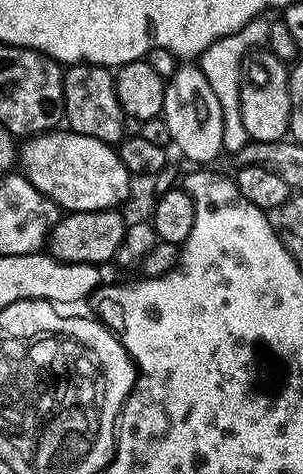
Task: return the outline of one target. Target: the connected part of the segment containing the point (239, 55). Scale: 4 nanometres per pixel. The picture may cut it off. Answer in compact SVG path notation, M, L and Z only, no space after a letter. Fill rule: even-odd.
M258 16L248 22L243 29L231 36L221 37L215 44L209 45L198 57L197 65L200 67L211 90L219 99L223 108L224 134L222 149L229 155L235 156L251 140L247 128L243 124L241 108L241 72L248 54L256 46L267 42L270 21L263 16Z

